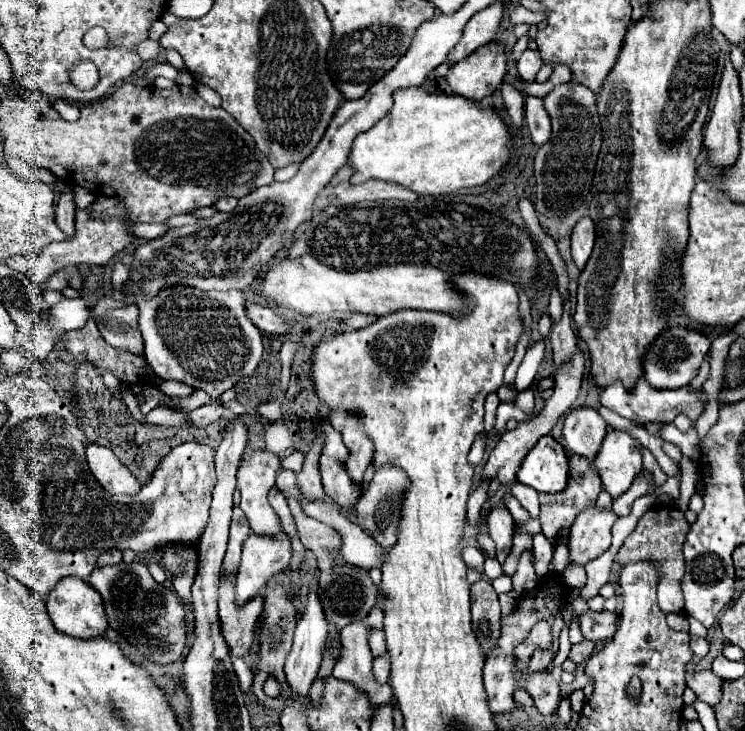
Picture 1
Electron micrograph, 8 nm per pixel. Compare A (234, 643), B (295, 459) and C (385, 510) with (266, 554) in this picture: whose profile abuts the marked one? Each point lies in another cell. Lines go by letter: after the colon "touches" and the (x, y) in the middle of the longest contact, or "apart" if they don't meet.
A: touches (234, 595)
B: apart
C: apart

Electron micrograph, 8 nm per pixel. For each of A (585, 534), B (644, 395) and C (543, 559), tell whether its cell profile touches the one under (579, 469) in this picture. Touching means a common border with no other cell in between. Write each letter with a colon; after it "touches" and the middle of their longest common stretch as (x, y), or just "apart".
A: touches (580, 513)
B: apart
C: touches (547, 538)

